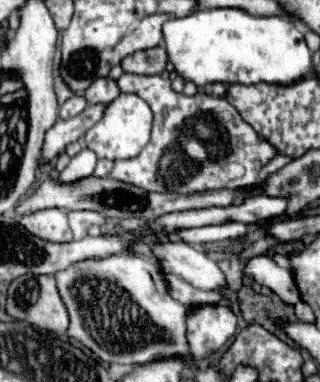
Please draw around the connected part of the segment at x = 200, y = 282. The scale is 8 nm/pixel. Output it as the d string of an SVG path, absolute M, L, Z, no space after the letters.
M155 241L151 251L159 259L165 273L179 275L201 291L225 287L225 275L219 265L183 241Z

